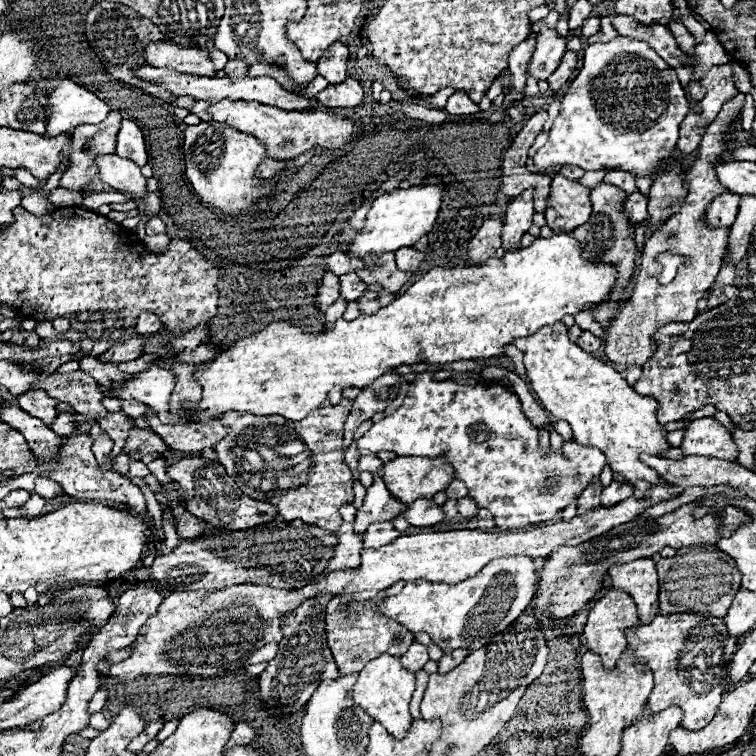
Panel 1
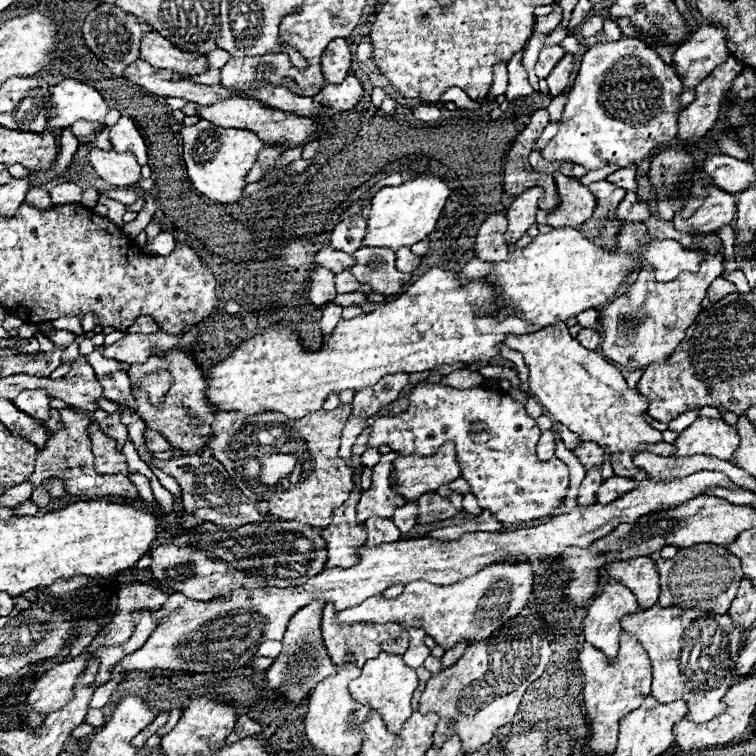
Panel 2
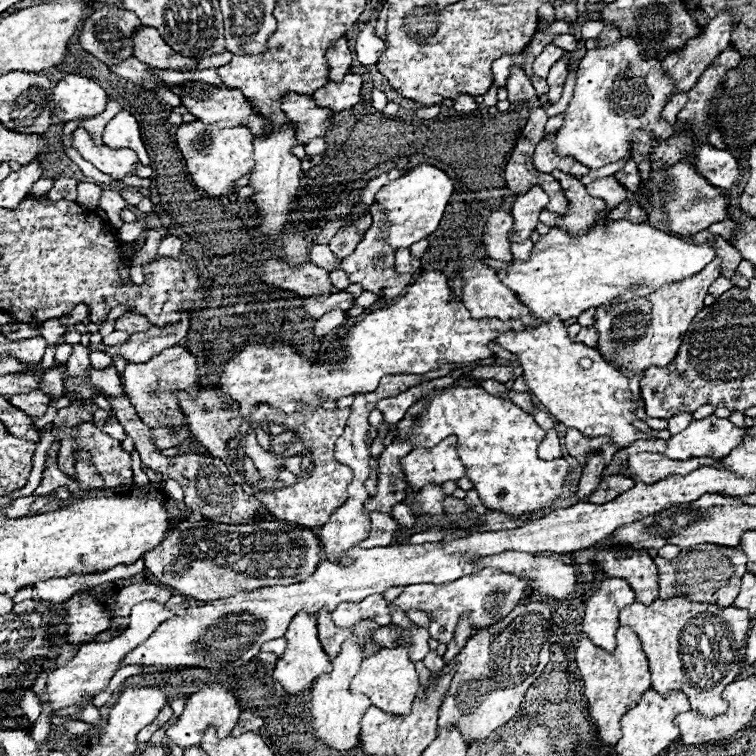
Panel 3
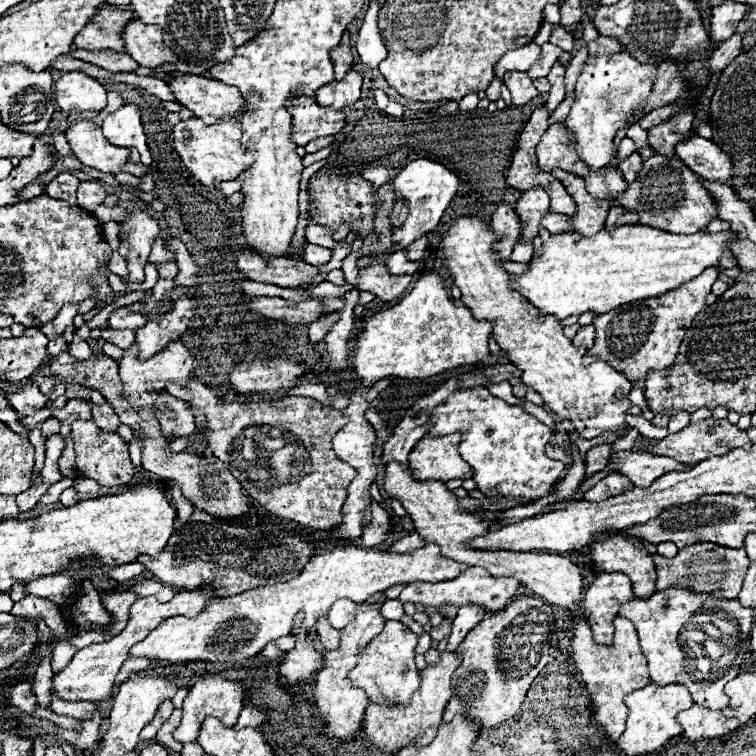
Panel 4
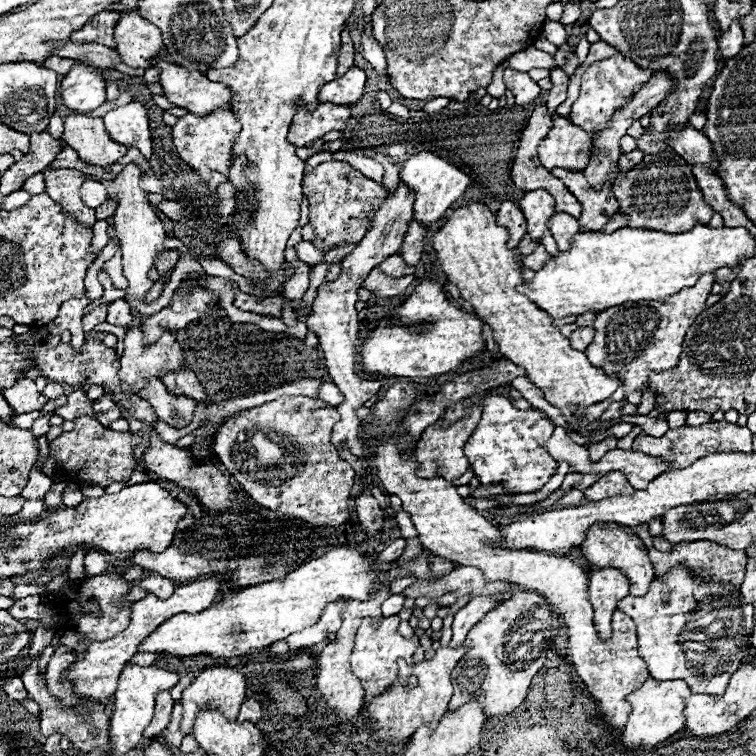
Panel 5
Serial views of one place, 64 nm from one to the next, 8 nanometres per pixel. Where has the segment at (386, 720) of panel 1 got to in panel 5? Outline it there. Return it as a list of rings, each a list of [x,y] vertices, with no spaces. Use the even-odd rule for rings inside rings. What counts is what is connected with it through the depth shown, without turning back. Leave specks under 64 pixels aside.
[[[386,616],[378,624],[372,622],[372,618],[364,618],[354,640],[354,650],[352,650],[352,670],[360,678],[366,694],[370,698],[382,694],[398,676],[398,666],[396,660],[404,658],[406,662],[412,660],[412,654],[418,646],[418,638],[402,638],[398,634],[398,616]]]

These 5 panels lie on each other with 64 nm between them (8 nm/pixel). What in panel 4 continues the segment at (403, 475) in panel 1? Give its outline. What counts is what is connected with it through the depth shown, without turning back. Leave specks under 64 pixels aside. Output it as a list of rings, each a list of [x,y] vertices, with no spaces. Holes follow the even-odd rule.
[[[460,432],[446,436],[426,434],[410,452],[408,466],[416,480],[454,480],[470,472],[470,466],[462,460],[458,446],[462,442]]]

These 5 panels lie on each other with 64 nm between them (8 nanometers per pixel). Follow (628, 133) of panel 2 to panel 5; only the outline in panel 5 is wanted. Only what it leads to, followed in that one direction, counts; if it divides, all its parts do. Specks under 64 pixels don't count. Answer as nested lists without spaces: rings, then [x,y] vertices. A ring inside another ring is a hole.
[[[616,54],[612,58],[604,58],[600,62],[594,62],[584,74],[582,74],[582,86],[580,86],[580,96],[572,104],[570,120],[576,126],[582,126],[586,132],[592,134],[592,142],[598,138],[598,132],[608,126],[608,120],[612,118],[612,112],[622,108],[648,80],[650,80],[650,70],[638,68],[630,58]]]

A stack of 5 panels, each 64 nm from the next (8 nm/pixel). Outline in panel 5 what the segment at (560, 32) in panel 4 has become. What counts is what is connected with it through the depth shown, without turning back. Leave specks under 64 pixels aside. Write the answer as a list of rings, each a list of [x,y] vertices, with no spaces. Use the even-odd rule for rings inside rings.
[[[548,20],[548,22],[544,24],[542,32],[544,32],[546,40],[552,42],[552,44],[556,44],[556,46],[566,44],[566,30],[564,30],[564,26],[562,26],[560,22],[550,22],[550,20]]]

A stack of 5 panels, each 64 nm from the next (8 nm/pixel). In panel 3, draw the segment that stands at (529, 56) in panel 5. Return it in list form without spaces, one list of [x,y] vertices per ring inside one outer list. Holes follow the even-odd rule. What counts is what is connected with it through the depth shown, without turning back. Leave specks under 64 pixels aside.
[[[526,50],[518,52],[518,54],[504,54],[502,58],[498,58],[494,64],[492,64],[492,72],[494,72],[494,84],[498,88],[502,88],[506,84],[506,76],[510,72],[512,66],[520,66],[524,68],[524,62],[526,62]]]

